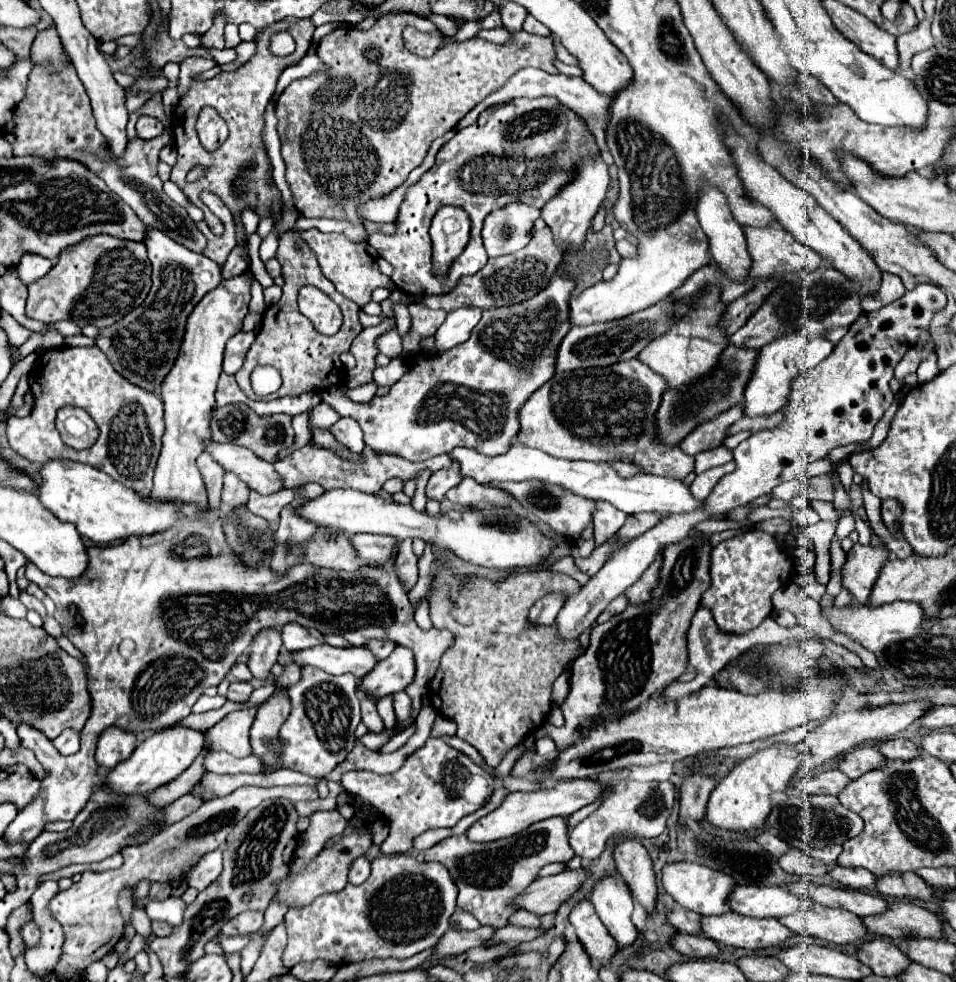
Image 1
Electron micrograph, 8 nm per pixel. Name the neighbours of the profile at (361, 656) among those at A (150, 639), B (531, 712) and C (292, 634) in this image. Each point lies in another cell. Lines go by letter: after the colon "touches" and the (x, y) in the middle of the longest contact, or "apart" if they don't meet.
A: touches (356, 646)
B: apart
C: touches (305, 648)

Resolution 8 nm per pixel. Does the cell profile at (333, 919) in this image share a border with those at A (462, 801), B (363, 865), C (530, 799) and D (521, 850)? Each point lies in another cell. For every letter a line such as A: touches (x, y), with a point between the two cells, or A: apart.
A: touches (393, 854)
B: touches (367, 876)
C: apart
D: touches (451, 877)

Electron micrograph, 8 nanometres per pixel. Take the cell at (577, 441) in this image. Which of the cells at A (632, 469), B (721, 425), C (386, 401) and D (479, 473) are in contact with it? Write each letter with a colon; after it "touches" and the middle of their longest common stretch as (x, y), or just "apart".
A: touches (628, 460)
B: touches (685, 452)
C: touches (523, 404)
D: touches (558, 457)

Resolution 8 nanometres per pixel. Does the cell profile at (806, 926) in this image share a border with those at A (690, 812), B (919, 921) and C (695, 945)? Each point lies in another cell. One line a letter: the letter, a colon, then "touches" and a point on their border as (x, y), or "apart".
A: apart
B: touches (865, 925)
C: apart

